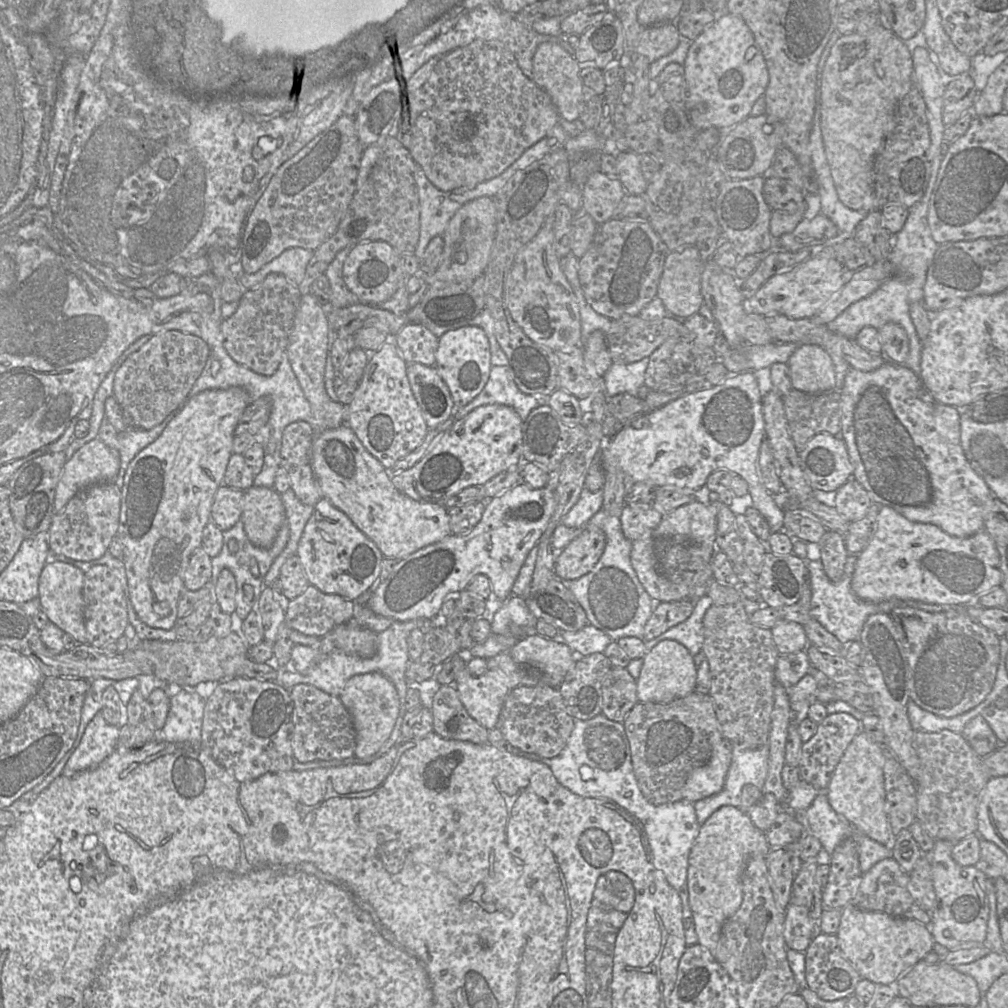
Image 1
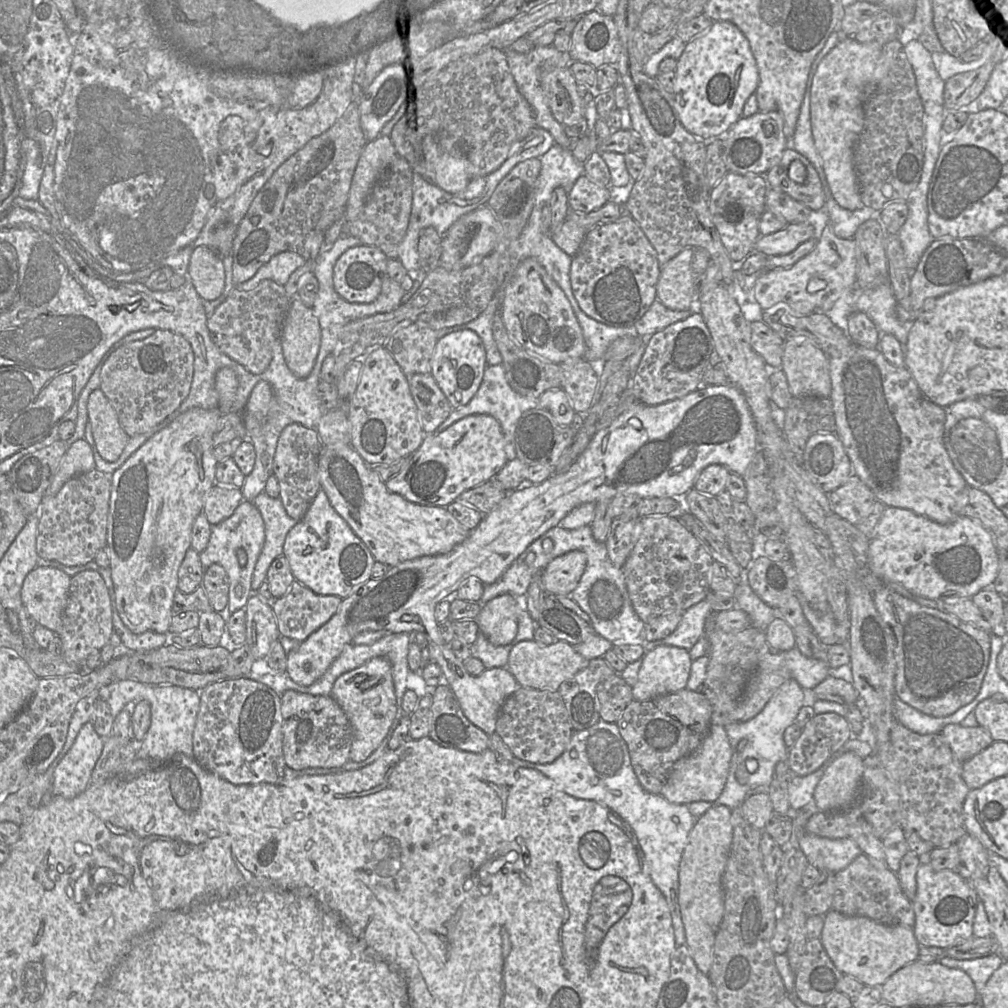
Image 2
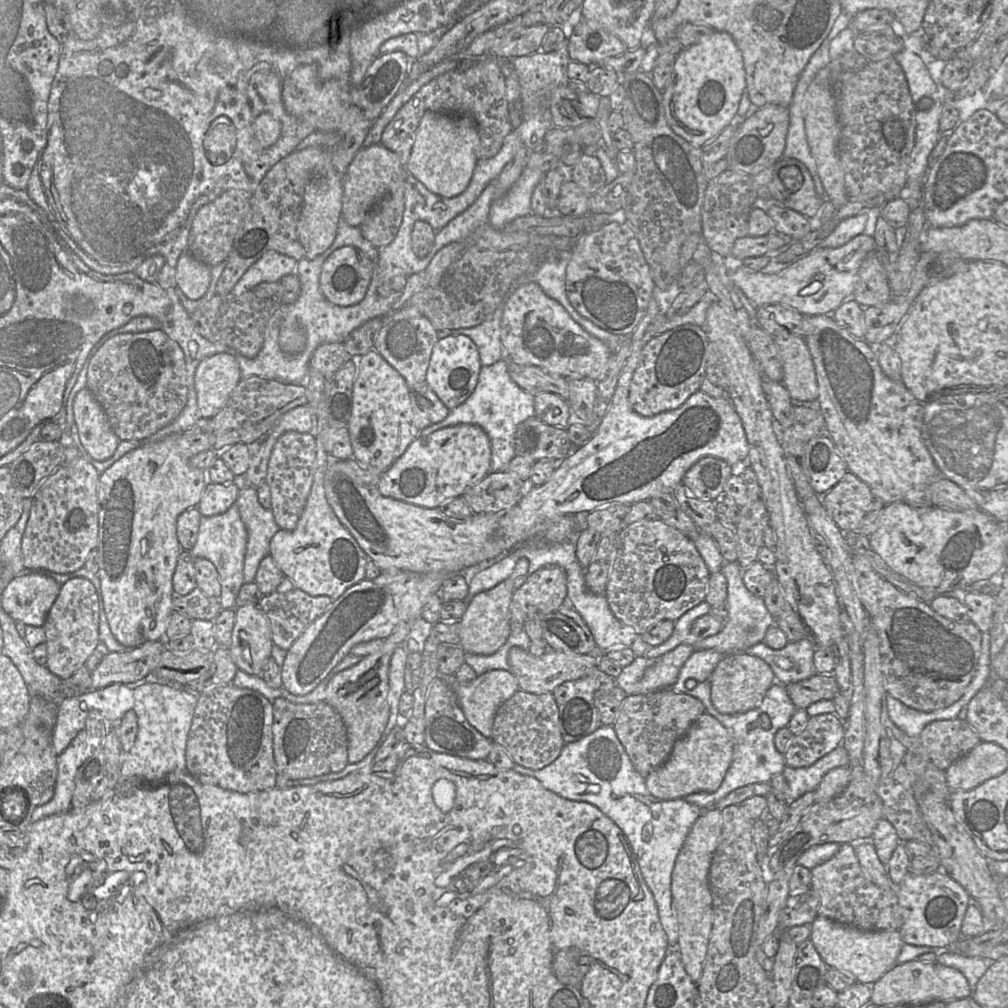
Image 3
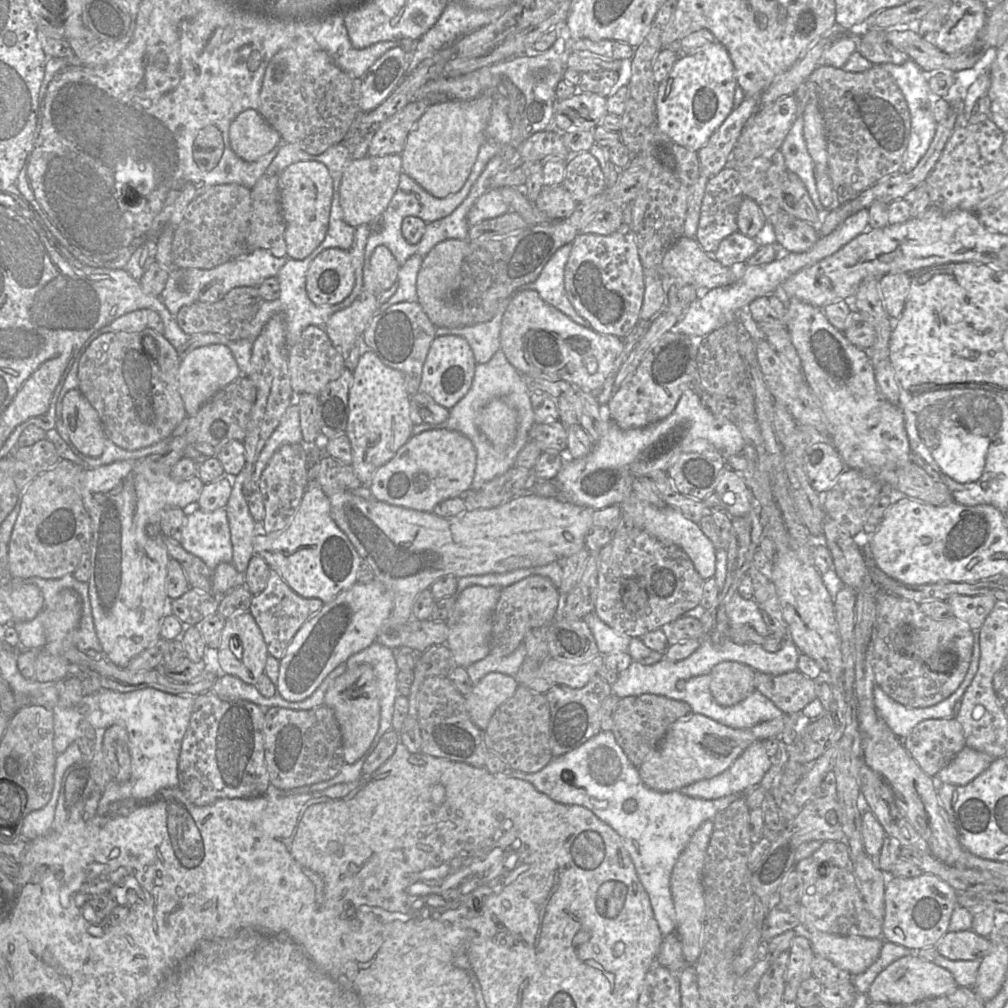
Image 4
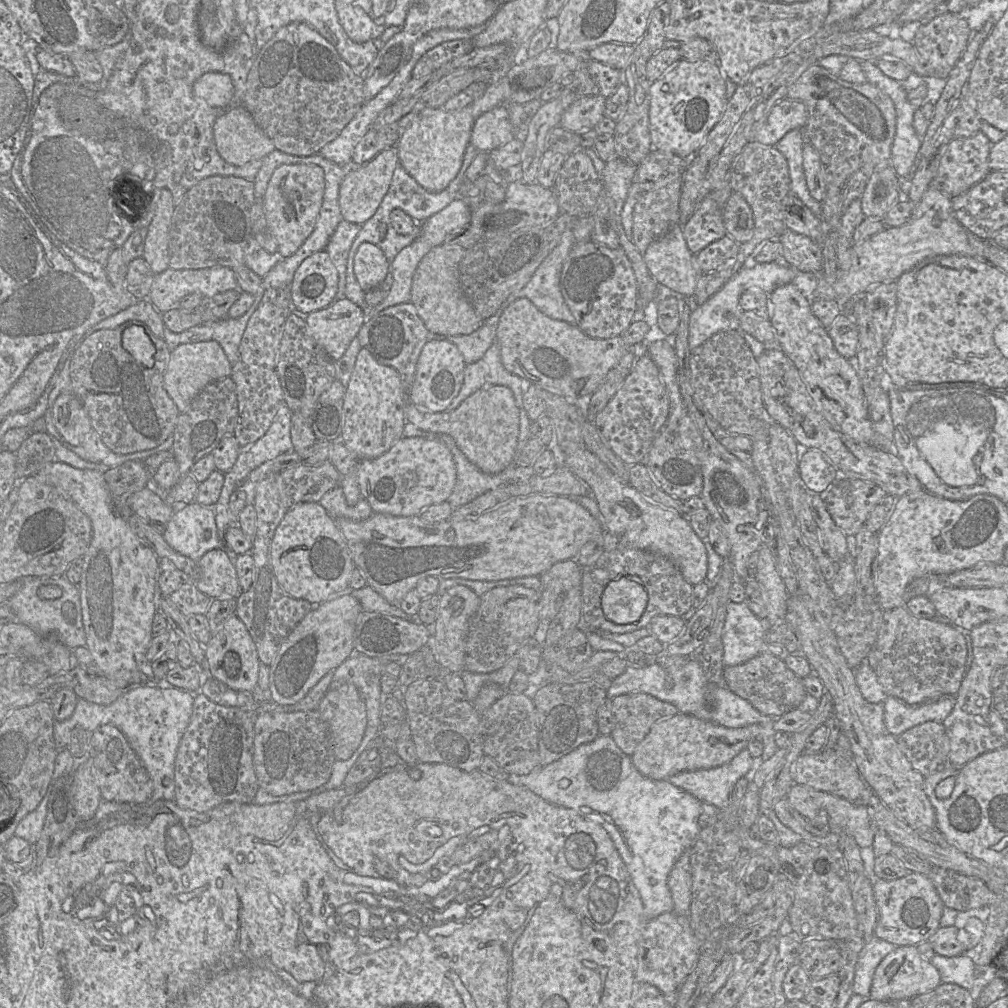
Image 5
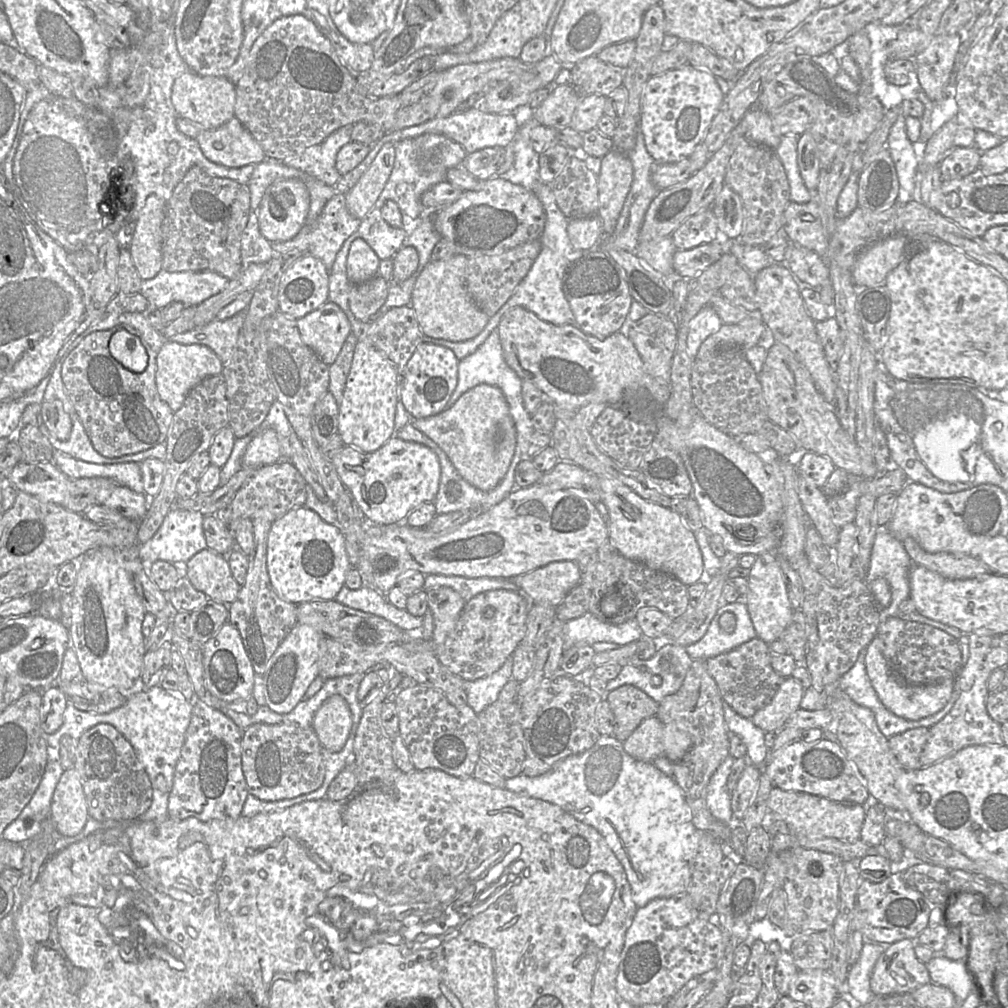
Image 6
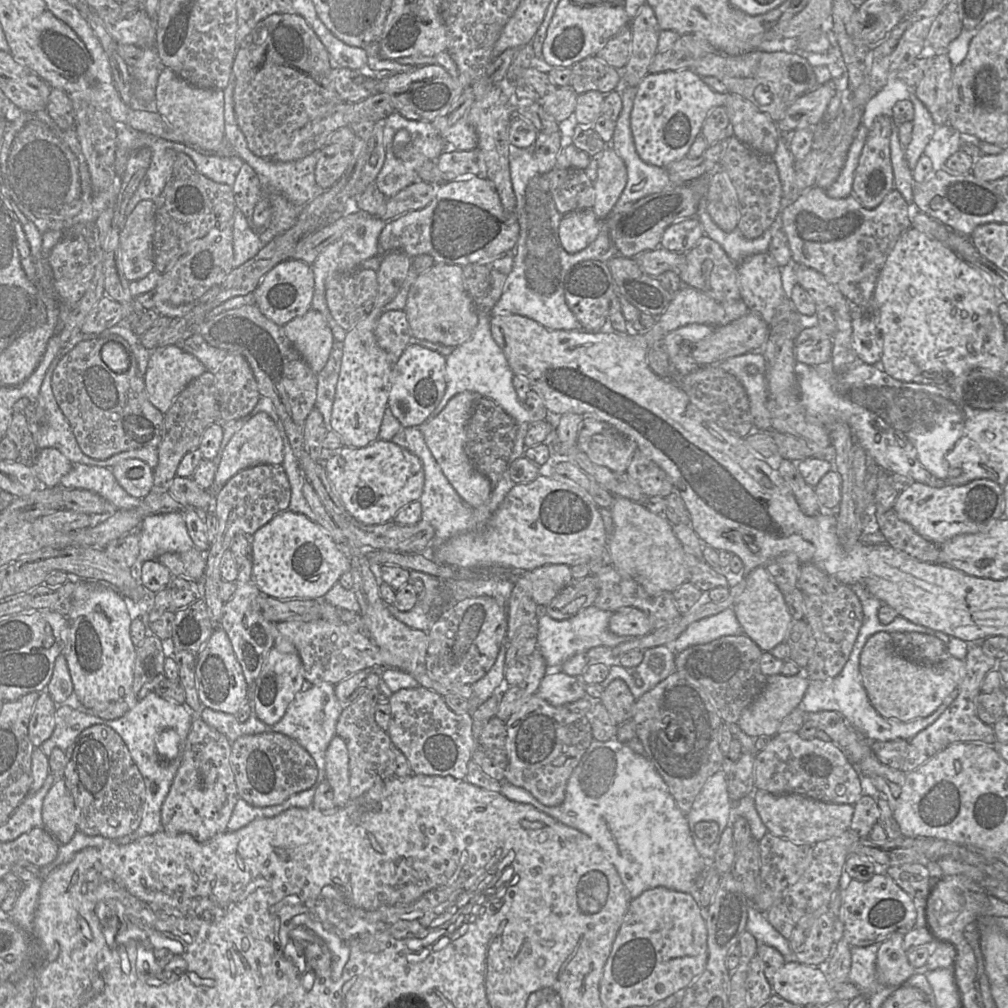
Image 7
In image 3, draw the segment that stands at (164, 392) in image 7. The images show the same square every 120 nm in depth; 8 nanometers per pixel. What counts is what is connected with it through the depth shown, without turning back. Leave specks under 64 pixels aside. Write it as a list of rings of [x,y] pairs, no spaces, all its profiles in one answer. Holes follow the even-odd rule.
[[[218,353],[203,359],[194,377],[201,418],[218,414],[241,379],[240,367],[233,355]]]

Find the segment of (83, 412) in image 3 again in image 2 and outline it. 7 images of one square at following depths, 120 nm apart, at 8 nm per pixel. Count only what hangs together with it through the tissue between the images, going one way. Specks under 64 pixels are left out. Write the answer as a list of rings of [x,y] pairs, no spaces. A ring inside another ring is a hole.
[[[100,389],[89,395],[87,411],[99,455],[108,462],[116,461],[130,437],[123,430],[115,409]]]

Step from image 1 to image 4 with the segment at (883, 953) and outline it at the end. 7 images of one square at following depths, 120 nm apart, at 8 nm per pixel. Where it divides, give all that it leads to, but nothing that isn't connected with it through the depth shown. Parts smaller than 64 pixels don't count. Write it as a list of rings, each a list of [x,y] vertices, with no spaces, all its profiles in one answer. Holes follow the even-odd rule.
[[[811,931],[809,941],[815,955],[856,976],[865,972],[879,957],[884,939],[860,936],[839,936]]]

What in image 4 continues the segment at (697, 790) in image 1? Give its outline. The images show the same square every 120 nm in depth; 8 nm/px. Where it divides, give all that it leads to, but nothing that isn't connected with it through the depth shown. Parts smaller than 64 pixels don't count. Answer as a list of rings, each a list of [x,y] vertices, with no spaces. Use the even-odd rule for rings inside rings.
[[[691,713],[672,723],[665,733],[659,746],[647,755],[637,768],[642,782],[650,789],[658,792],[679,791],[684,786],[696,781],[715,777],[726,769],[755,741],[763,741],[779,736],[786,728],[794,728],[801,714],[783,714],[773,720],[764,721],[753,727],[735,729],[723,725],[701,714]]]

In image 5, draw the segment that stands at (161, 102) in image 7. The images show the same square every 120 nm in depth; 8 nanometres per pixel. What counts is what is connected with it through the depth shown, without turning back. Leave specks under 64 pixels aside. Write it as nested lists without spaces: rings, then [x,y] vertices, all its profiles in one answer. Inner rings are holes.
[[[208,72],[194,82],[193,94],[204,100],[210,107],[225,109],[232,101],[234,85],[229,75]]]

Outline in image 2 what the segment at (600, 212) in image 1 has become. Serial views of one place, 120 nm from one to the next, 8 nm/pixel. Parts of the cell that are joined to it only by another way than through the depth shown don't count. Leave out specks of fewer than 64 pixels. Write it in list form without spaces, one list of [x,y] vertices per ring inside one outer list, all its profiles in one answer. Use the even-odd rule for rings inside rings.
[[[581,175],[567,193],[569,210],[591,212],[610,200],[610,186],[599,186]]]

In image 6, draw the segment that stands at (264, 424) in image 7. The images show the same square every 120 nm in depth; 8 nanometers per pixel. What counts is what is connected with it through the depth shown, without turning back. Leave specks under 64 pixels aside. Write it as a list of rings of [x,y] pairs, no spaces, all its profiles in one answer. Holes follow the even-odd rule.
[[[267,429],[254,437],[242,458],[242,468],[258,468],[283,460],[276,432]]]

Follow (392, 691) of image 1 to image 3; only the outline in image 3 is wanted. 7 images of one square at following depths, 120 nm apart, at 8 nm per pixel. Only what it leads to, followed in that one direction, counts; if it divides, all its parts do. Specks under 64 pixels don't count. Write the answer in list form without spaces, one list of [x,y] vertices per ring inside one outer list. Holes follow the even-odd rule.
[[[406,621],[399,622],[385,638],[380,650],[339,672],[329,681],[325,702],[336,710],[346,726],[349,763],[363,760],[375,747],[387,725],[390,713],[388,703],[390,660],[395,649],[410,634],[411,624]]]

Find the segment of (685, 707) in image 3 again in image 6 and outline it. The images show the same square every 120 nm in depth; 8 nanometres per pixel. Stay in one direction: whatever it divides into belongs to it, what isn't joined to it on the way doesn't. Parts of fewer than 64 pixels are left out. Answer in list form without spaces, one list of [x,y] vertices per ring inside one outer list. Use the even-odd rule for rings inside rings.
[[[622,685],[603,697],[609,704],[615,720],[614,737],[623,743],[647,718],[656,716],[658,705],[640,689]]]

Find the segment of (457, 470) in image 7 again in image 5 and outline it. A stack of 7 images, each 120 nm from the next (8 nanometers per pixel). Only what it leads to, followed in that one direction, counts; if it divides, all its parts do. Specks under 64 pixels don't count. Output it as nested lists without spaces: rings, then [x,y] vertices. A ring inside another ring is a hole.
[[[507,386],[483,387],[451,411],[432,412],[411,403],[407,422],[418,428],[450,435],[468,460],[486,474],[497,474],[513,460],[520,432],[520,412]]]

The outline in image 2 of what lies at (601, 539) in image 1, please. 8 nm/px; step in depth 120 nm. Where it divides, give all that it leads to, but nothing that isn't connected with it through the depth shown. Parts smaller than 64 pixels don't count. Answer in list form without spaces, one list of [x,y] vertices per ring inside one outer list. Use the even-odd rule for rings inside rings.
[[[579,550],[553,559],[542,571],[542,582],[549,594],[568,596],[577,587],[586,568],[587,556]]]

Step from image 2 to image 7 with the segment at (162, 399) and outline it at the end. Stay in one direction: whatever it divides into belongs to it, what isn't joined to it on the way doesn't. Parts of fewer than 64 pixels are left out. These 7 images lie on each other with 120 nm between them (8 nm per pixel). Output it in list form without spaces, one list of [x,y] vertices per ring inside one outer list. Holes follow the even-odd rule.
[[[108,337],[80,342],[59,361],[52,374],[52,391],[69,421],[80,449],[96,459],[119,452],[158,448],[165,435],[164,414],[149,400],[145,375],[130,361],[126,349]]]

